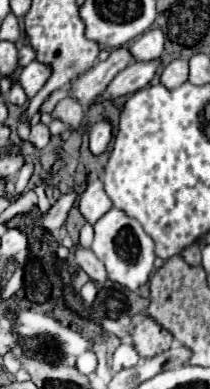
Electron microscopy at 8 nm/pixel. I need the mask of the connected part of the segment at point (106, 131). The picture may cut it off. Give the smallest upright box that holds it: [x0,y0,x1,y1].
[89,120,111,154]

